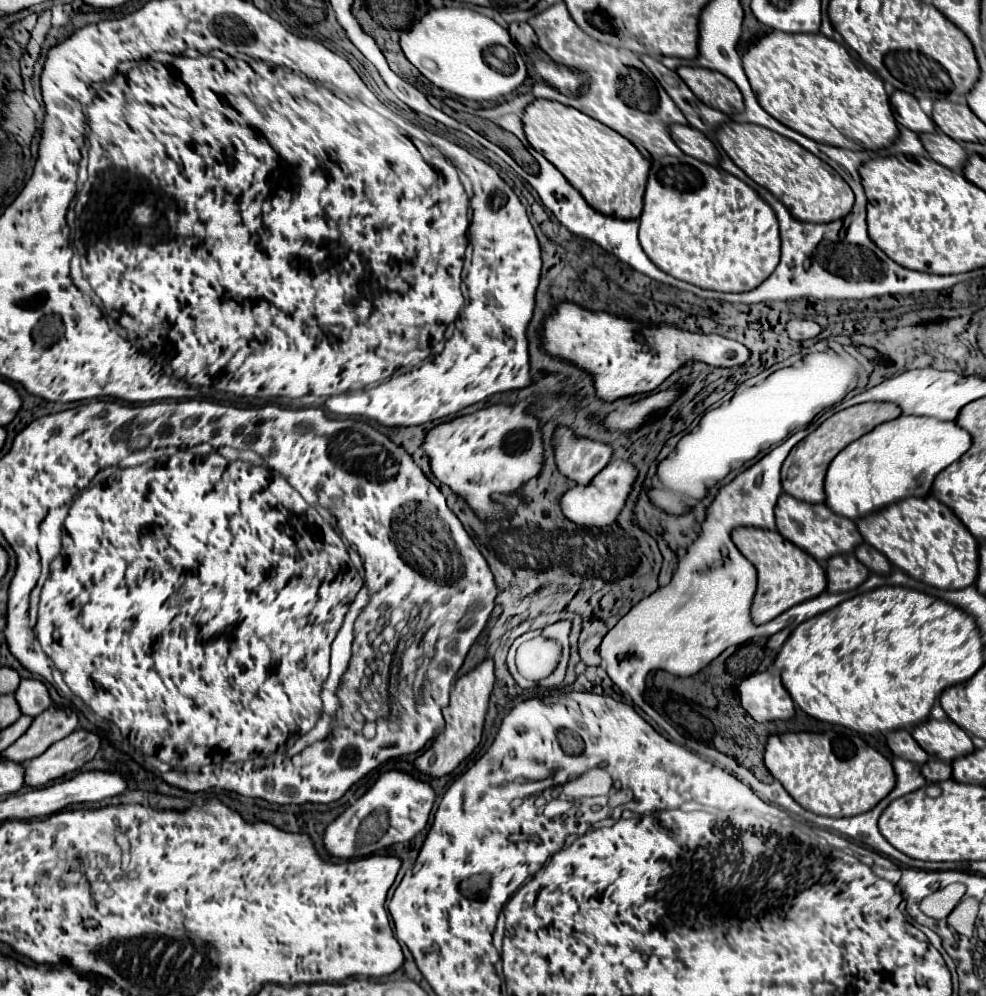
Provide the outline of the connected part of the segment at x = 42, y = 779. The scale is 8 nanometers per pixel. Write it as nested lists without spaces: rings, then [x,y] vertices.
[[[76,729],[68,737],[48,747],[40,757],[24,763],[26,765],[26,785],[40,787],[40,785],[46,785],[48,781],[74,773],[84,763],[92,761],[98,749],[100,749],[98,733]]]

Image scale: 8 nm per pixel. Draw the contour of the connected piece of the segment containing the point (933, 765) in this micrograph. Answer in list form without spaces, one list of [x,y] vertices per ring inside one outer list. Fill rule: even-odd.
[[[928,759],[926,765],[922,765],[922,775],[926,777],[928,783],[940,783],[952,779],[952,767],[946,761],[938,759]]]

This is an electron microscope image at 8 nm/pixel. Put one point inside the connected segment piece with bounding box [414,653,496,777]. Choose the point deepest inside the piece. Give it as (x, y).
(464, 715)

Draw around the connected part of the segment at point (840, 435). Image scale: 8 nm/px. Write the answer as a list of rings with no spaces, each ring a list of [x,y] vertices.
[[[860,403],[854,407],[848,407],[844,411],[834,413],[830,419],[826,419],[816,431],[812,431],[806,439],[802,439],[786,457],[782,465],[782,487],[786,493],[798,497],[800,501],[808,503],[826,503],[824,493],[824,477],[832,463],[832,459],[848,447],[852,441],[860,439],[864,433],[870,433],[876,425],[884,421],[892,421],[900,417],[900,409],[894,403]]]

